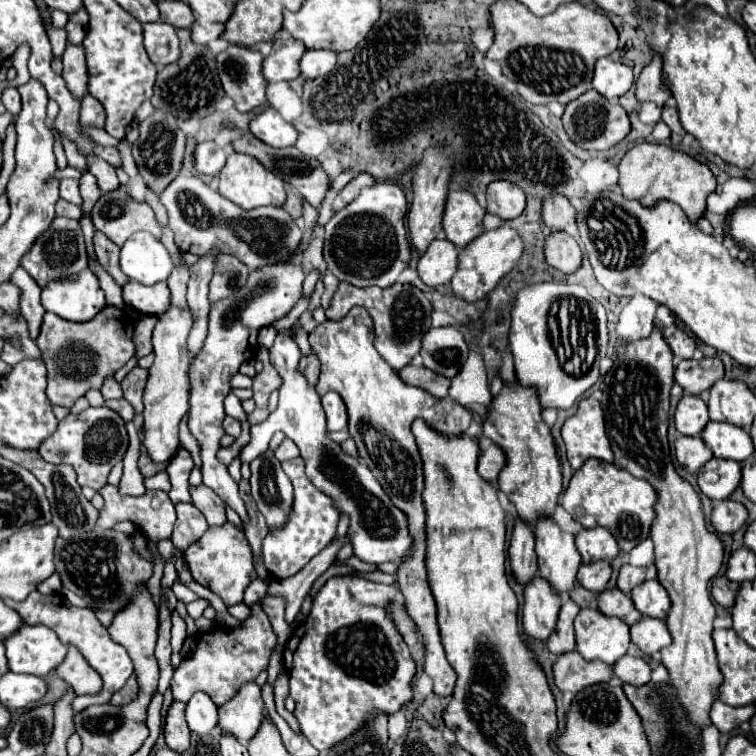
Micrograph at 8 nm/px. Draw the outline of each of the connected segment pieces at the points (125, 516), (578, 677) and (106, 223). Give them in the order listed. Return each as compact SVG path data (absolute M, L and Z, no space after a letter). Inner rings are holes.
M105 485L101 489L101 495L105 499L105 507L100 510L96 523L98 527L110 529L110 526L120 521L131 521L153 543L159 543L161 539L171 537L171 531L173 531L173 525L175 525L177 517L175 517L175 505L169 501L169 495L165 491L147 491L141 497L121 497L117 487Z
M577 651L565 653L553 665L555 685L561 691L579 693L581 689L613 679L613 667L601 665L601 661L585 661Z
M123 189L101 193L91 211L93 225L119 247L137 231L149 231L161 237L161 225L147 201L137 201Z

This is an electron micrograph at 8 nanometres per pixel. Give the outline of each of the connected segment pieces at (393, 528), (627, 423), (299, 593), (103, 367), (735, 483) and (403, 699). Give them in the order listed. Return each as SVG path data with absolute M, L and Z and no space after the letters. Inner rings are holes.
M289 331L279 333L273 347L269 349L269 361L283 377L283 385L279 389L279 407L259 425L251 425L251 441L241 451L241 461L253 461L267 449L267 441L275 431L283 431L301 451L305 459L307 477L315 487L325 491L337 505L341 513L351 517L349 525L349 539L353 545L353 553L367 563L387 563L387 561L403 561L413 545L413 537L409 533L409 521L401 509L397 509L373 473L365 467L365 463L351 459L339 447L327 439L325 429L325 413L319 401L319 395L313 387L307 385L305 377L297 371L297 363L301 359L297 343L289 337ZM353 533L353 535L351 535Z
M655 327L649 337L627 343L623 357L615 359L611 371L605 375L601 405L611 449L615 453L615 465L635 477L647 479L659 495L651 539L655 545L657 581L665 587L671 599L667 629L673 637L673 643L661 649L661 663L669 671L671 685L677 691L679 705L685 709L687 719L701 731L711 725L709 709L721 687L721 671L717 667L711 639L715 605L709 595L709 581L723 565L723 543L717 533L707 529L697 491L675 471L671 461L667 427L673 369L673 353L669 353L661 329Z
M339 537L335 539L333 543L329 543L319 555L315 555L297 575L289 577L289 579L273 579L269 583L269 589L267 589L267 595L273 595L273 597L283 597L285 599L285 619L287 623L295 621L295 615L299 613L301 609L301 603L303 599L307 597L313 581L323 575L333 563L335 563L335 557L339 553L339 549L347 543L349 539L347 537Z
M105 307L85 323L73 323L53 313L45 313L35 345L41 349L43 363L47 367L47 397L51 403L73 407L73 403L89 389L101 389L105 379L113 377L115 371L135 355L131 335L133 321L123 309L117 307Z
M713 457L707 461L697 475L699 489L709 499L729 499L729 495L739 487L741 465L731 459Z
M347 575L329 579L325 587L321 587L303 623L303 637L299 643L287 643L283 651L283 667L289 673L291 697L297 701L295 717L303 735L319 751L329 751L333 745L345 741L345 737L357 733L357 729L363 729L379 713L393 715L413 699L411 681L415 677L415 661L387 611L395 593L391 585L361 577Z

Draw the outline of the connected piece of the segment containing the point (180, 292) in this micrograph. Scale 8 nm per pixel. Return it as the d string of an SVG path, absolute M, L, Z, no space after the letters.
M181 257L181 265L177 265L167 279L167 285L169 285L169 291L171 291L171 303L175 303L179 307L187 305L187 301L185 301L187 281L189 281L189 265Z

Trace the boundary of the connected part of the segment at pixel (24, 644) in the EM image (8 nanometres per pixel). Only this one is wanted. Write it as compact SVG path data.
M21 623L13 635L3 639L3 645L13 673L29 673L37 677L51 673L67 653L67 647L51 629L45 629L45 625Z

